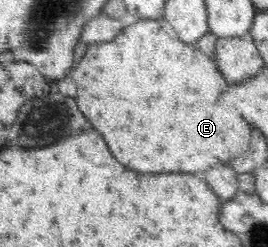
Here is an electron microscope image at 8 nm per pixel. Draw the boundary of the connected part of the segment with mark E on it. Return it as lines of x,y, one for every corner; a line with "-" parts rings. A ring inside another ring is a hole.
164,18
157,20
140,19
133,25
122,28
121,33
110,42
103,41
102,44
88,46
84,58
78,62
78,66
73,66
71,72
70,76
72,76
76,85
76,102
78,102
80,110
84,112
84,116
88,120
92,120
94,128
104,136
104,140
108,142
108,148
112,150
116,160
120,160
120,164
124,164
128,168
134,168
138,172
190,172
200,174
200,170
205,171
204,168
210,168
212,164
221,165
220,162
228,162
230,158
236,158
244,150
244,144
240,144
240,134
250,134
250,126
248,126
246,120
242,120
242,116
236,116
236,112
220,108
222,106
220,102
230,102
230,100
228,100
228,82
222,78
215,59
204,54
196,44
185,44
180,41
174,29

